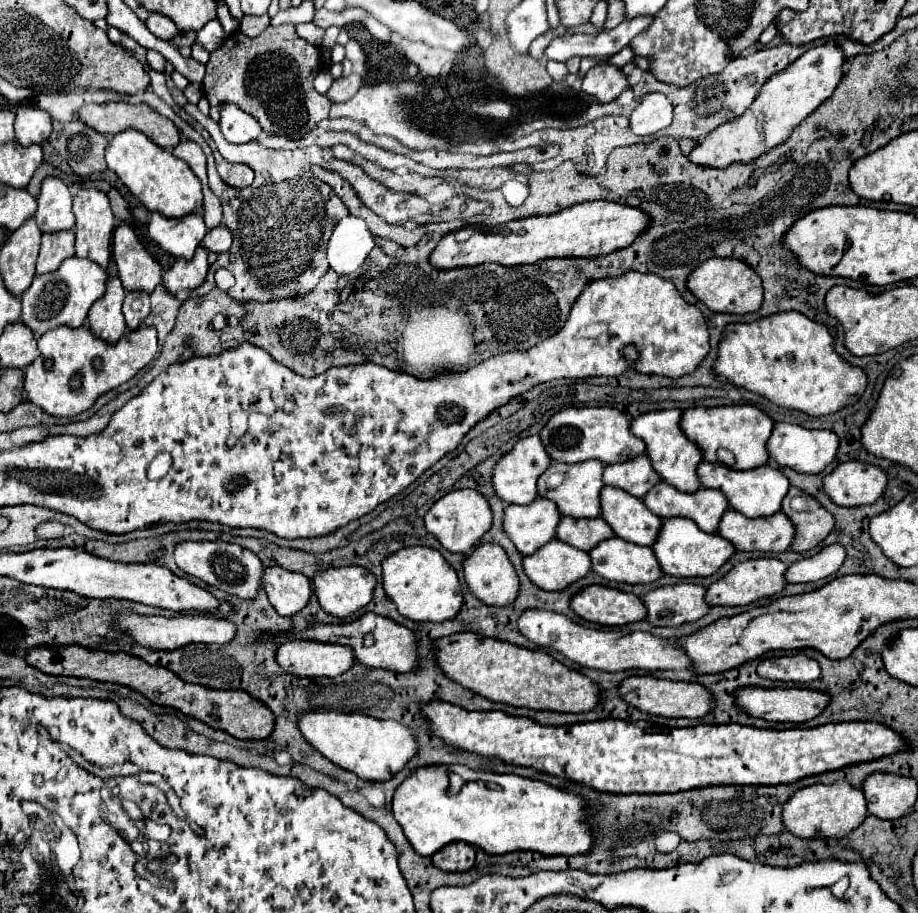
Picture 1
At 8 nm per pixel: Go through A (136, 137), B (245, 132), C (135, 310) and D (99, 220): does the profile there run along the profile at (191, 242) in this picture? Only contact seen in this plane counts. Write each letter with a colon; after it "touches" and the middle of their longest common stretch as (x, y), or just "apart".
A: touches (174, 218)
B: apart
C: apart
D: apart

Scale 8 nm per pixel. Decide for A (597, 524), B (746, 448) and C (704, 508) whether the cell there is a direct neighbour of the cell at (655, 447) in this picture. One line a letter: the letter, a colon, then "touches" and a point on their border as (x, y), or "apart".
A: apart
B: touches (688, 438)
C: touches (677, 488)

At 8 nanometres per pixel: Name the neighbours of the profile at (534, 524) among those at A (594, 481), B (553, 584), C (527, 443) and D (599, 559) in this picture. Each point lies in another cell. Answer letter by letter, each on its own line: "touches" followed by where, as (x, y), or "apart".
A: touches (552, 503)
B: touches (539, 547)
C: touches (522, 504)
D: apart

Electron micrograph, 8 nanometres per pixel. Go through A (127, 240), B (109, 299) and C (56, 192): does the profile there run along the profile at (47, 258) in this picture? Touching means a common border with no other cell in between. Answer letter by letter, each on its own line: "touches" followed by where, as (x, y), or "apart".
A: apart
B: apart
C: touches (58, 230)

